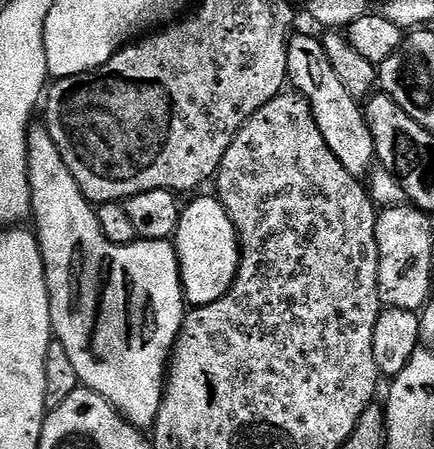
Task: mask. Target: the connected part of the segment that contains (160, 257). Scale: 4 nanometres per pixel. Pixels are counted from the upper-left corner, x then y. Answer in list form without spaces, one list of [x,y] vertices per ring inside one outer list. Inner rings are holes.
[[[40,122],[33,123],[28,130],[28,181],[32,216],[36,220],[34,235],[40,243],[55,339],[66,346],[66,355],[83,387],[106,398],[134,427],[151,429],[164,397],[172,350],[186,315],[176,245],[172,240],[141,239],[130,244],[110,243],[98,226],[96,208],[84,197],[78,182],[74,182],[74,174],[62,162],[54,138],[50,138],[47,127]]]

